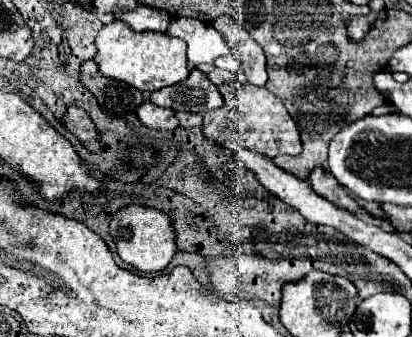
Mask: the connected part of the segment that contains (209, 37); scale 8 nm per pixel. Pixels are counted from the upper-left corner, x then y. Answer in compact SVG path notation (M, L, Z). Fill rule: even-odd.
M190 17L175 18L171 21L169 35L179 37L187 43L187 59L193 67L201 63L215 63L215 59L231 55L231 47L227 47L227 39L219 35L209 23Z

